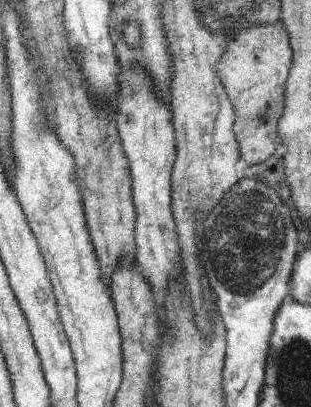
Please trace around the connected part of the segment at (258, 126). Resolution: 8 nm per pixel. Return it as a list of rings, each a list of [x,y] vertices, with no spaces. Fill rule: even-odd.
[[[280,19],[272,25],[250,25],[244,27],[242,31],[236,31],[236,35],[228,39],[224,55],[216,61],[216,75],[234,107],[232,129],[240,147],[240,159],[246,161],[248,167],[266,161],[270,155],[274,155],[274,149],[282,143],[278,135],[278,121],[284,113],[284,89],[286,89],[290,67],[292,67],[292,47]]]

